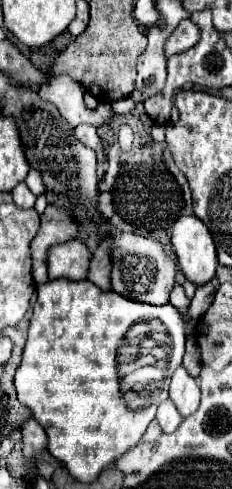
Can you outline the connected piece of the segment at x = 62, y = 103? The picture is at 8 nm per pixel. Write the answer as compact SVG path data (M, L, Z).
M48 77L48 83L40 87L38 95L48 103L52 101L64 121L70 123L70 127L78 127L82 123L98 127L102 123L108 123L108 119L112 117L112 107L108 103L98 103L96 111L90 111L82 101L84 89L70 77Z

